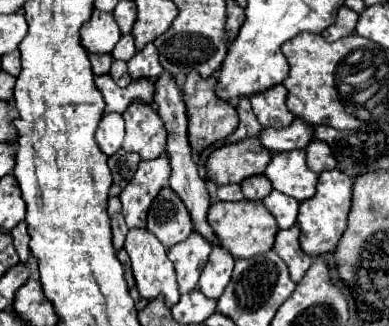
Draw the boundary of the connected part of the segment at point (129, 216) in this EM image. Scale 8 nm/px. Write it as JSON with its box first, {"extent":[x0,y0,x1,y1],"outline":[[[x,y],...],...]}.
{"extent":[119,152,171,228],"outline":[[[163,152],[157,160],[141,160],[135,176],[119,194],[123,204],[123,216],[129,228],[145,228],[147,210],[153,198],[161,188],[167,186],[171,176],[167,152]]]}

